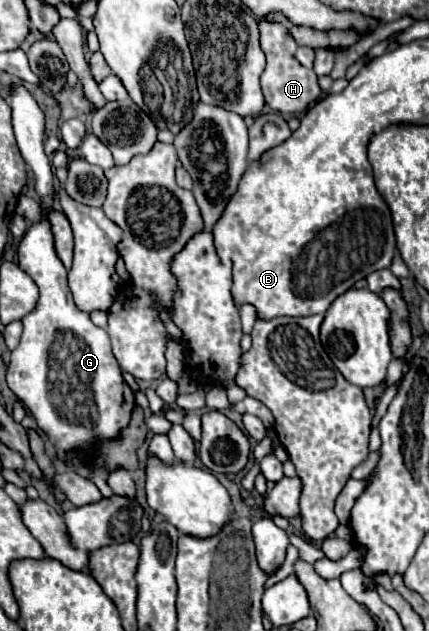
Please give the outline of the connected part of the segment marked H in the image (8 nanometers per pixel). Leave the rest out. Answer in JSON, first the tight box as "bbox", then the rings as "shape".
{"bbox":[260,20,322,116],"shape":[[[262,20],[260,22],[260,42],[262,42],[262,50],[266,54],[266,68],[260,78],[266,104],[284,116],[294,116],[294,114],[306,110],[312,102],[316,102],[320,98],[322,90],[318,86],[318,78],[316,78],[314,70],[308,70],[308,68],[300,66],[298,60],[294,60],[294,52],[298,46],[292,40],[292,36],[288,36],[288,30],[282,24],[268,24],[266,20]]]}

